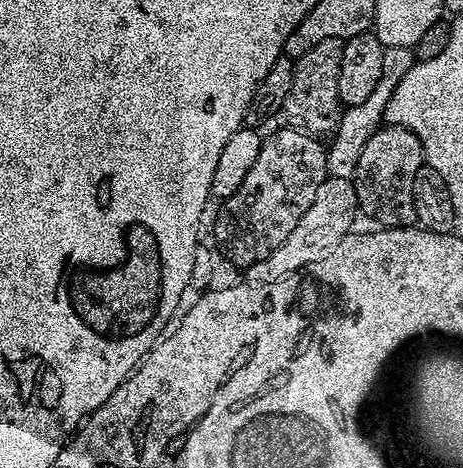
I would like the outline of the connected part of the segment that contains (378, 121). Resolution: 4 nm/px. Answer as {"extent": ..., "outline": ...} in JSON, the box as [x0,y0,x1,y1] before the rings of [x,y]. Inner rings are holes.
{"extent":[326,47,416,179],"outline":[[[386,47],[383,56],[383,70],[380,71],[380,80],[376,83],[375,90],[368,95],[363,104],[347,106],[343,112],[340,123],[331,136],[326,154],[327,174],[334,178],[352,179],[356,166],[360,161],[360,154],[367,146],[368,139],[383,126],[388,100],[396,93],[402,85],[405,75],[414,66],[416,58],[414,50],[404,47]]]}

